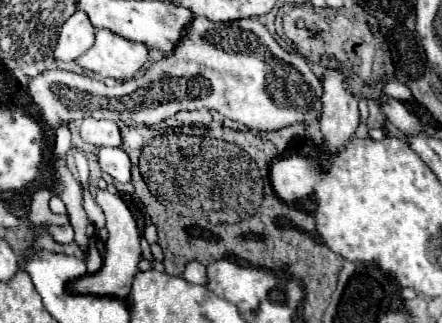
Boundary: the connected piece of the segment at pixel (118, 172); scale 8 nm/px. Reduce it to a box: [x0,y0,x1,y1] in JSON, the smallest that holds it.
[98,148,130,182]

